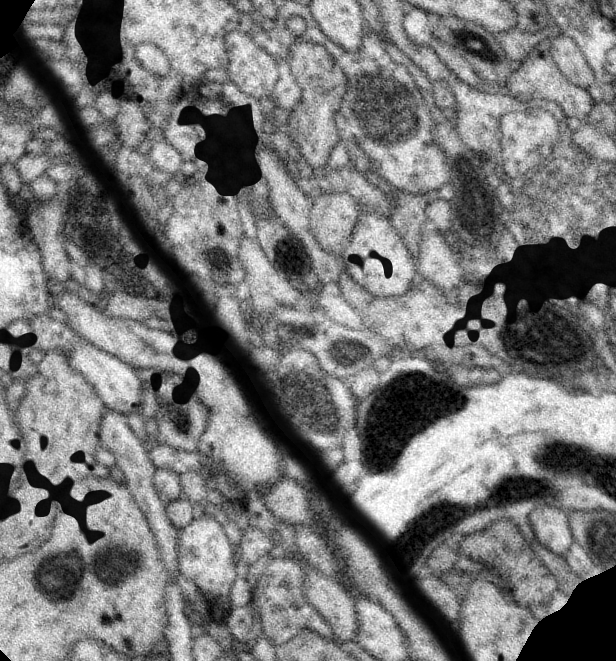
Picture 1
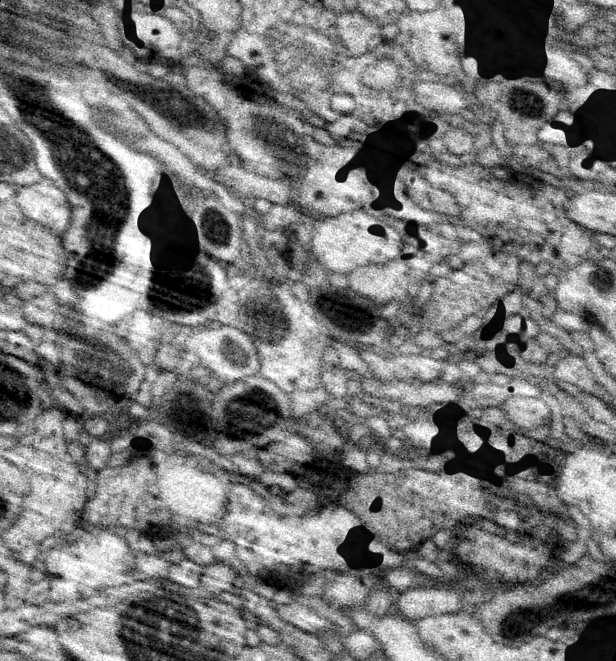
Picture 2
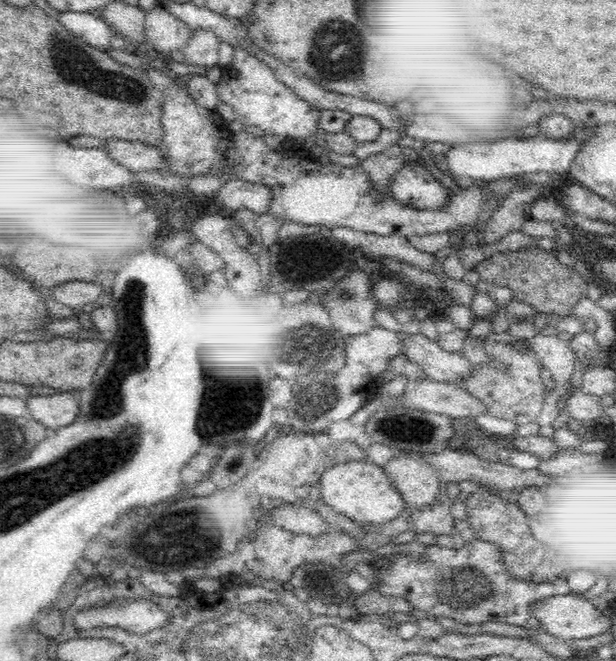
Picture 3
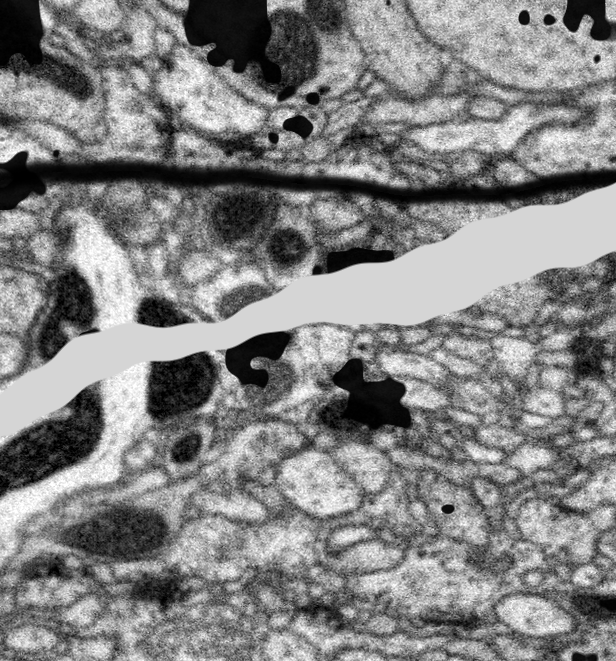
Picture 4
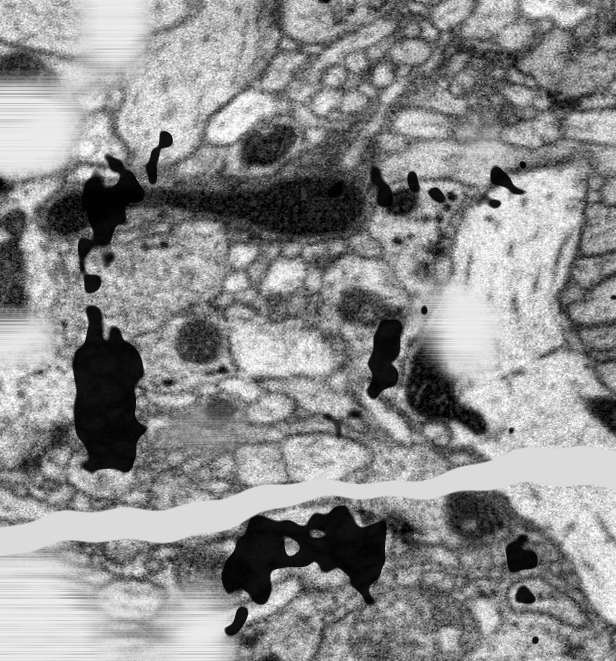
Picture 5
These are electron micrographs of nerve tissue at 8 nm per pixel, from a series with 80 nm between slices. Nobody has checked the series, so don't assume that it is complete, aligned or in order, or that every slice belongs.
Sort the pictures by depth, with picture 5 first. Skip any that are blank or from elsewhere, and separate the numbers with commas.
5, 1, 3, 4, 2

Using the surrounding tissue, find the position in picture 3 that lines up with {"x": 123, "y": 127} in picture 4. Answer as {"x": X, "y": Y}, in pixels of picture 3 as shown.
{"x": 182, "y": 134}

